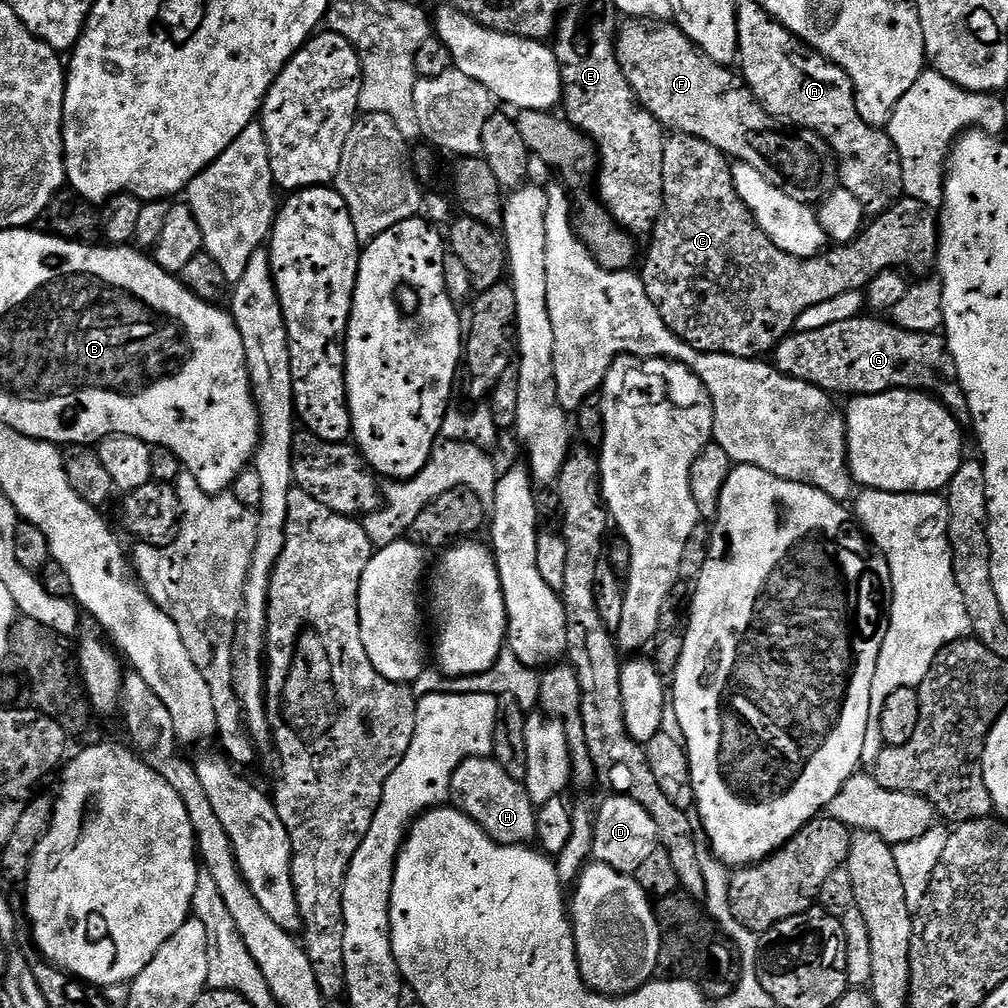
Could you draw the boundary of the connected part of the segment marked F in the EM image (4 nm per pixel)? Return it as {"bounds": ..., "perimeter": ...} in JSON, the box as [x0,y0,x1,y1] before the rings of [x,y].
{"bounds":[616,18,841,206],"perimeter":[[[639,18],[624,23],[619,25],[616,33],[616,61],[622,66],[622,74],[626,74],[626,82],[630,82],[641,106],[665,129],[710,142],[710,146],[733,161],[754,166],[754,170],[758,170],[758,174],[762,174],[766,182],[778,186],[783,192],[790,194],[790,198],[798,198],[798,202],[809,206],[823,204],[832,192],[841,187],[840,166],[836,163],[836,155],[820,135],[801,131],[799,127],[789,126],[772,117],[756,101],[756,95],[748,89],[743,76],[731,67],[711,60],[675,23]]]}

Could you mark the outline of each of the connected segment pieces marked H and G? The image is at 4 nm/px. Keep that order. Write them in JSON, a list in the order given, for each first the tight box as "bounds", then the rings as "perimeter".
[{"bounds":[452,756,537,846],"perimeter":[[[475,756],[462,762],[458,770],[454,770],[452,796],[460,811],[494,842],[528,846],[535,841],[537,805],[532,803],[523,783],[510,778],[492,756]]]},{"bounds":[774,314,969,422],"perimeter":[[[861,314],[846,322],[834,322],[834,326],[822,326],[822,330],[793,331],[776,345],[775,356],[774,366],[779,372],[792,376],[795,380],[805,380],[806,383],[829,394],[841,392],[844,398],[855,398],[882,394],[889,392],[891,388],[910,388],[913,392],[934,394],[935,399],[942,401],[957,420],[964,422],[969,419],[968,395],[964,393],[962,386],[952,378],[940,380],[940,376],[946,375],[947,372],[949,375],[956,367],[948,349],[948,341],[940,332],[918,334],[910,330],[902,330],[887,319]]]}]

